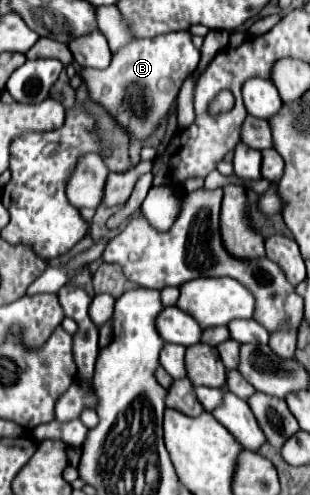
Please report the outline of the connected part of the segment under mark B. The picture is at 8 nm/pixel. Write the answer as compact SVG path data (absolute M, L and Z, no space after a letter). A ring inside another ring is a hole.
M189 31L157 35L153 39L137 39L111 59L107 71L83 69L89 97L107 107L107 111L131 133L131 137L149 137L159 121L167 117L183 81L197 69L201 59Z

